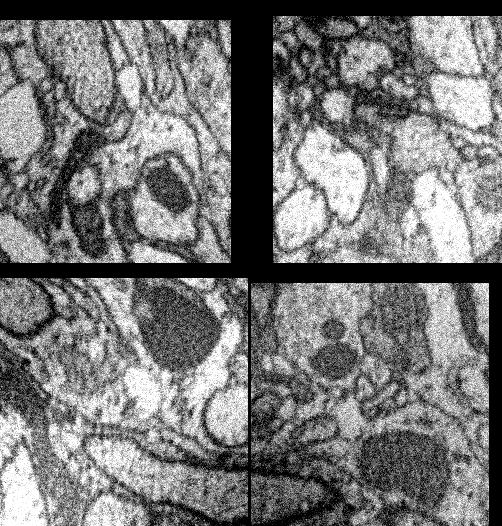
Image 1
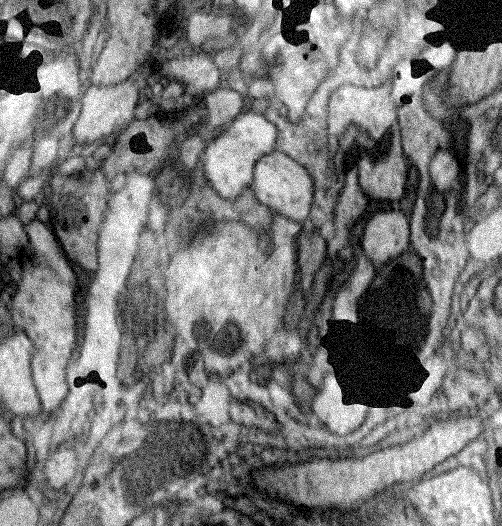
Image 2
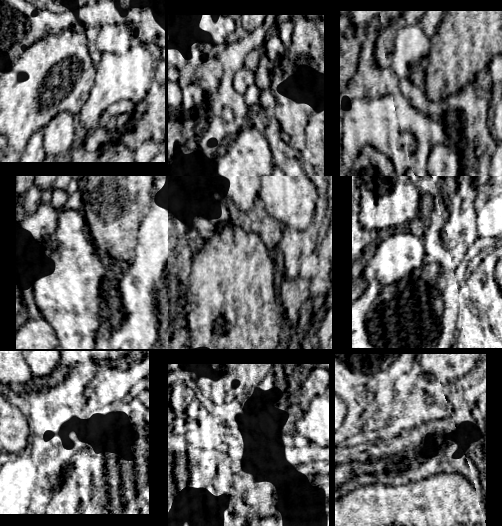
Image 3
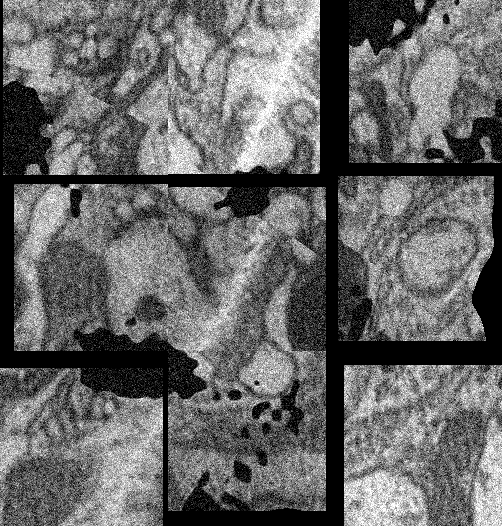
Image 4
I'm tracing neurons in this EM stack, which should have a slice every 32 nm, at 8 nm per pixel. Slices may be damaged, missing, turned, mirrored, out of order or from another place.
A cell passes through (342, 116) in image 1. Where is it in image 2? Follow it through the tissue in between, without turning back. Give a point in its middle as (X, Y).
(223, 105)

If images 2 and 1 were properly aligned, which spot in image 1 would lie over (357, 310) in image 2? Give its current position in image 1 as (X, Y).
(218, 329)

